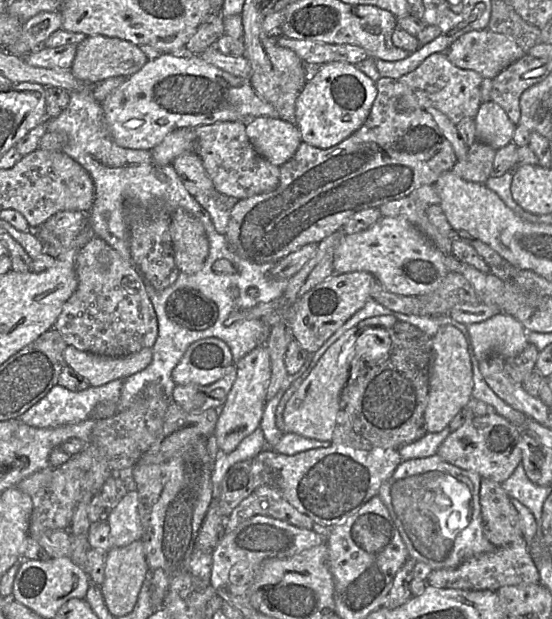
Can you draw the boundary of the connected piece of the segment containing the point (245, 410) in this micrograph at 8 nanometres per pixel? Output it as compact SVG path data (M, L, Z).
M265 344L259 345L235 363L236 379L225 402L219 409L215 428L217 445L223 453L230 453L257 428L267 402L266 392L271 377L269 351Z

